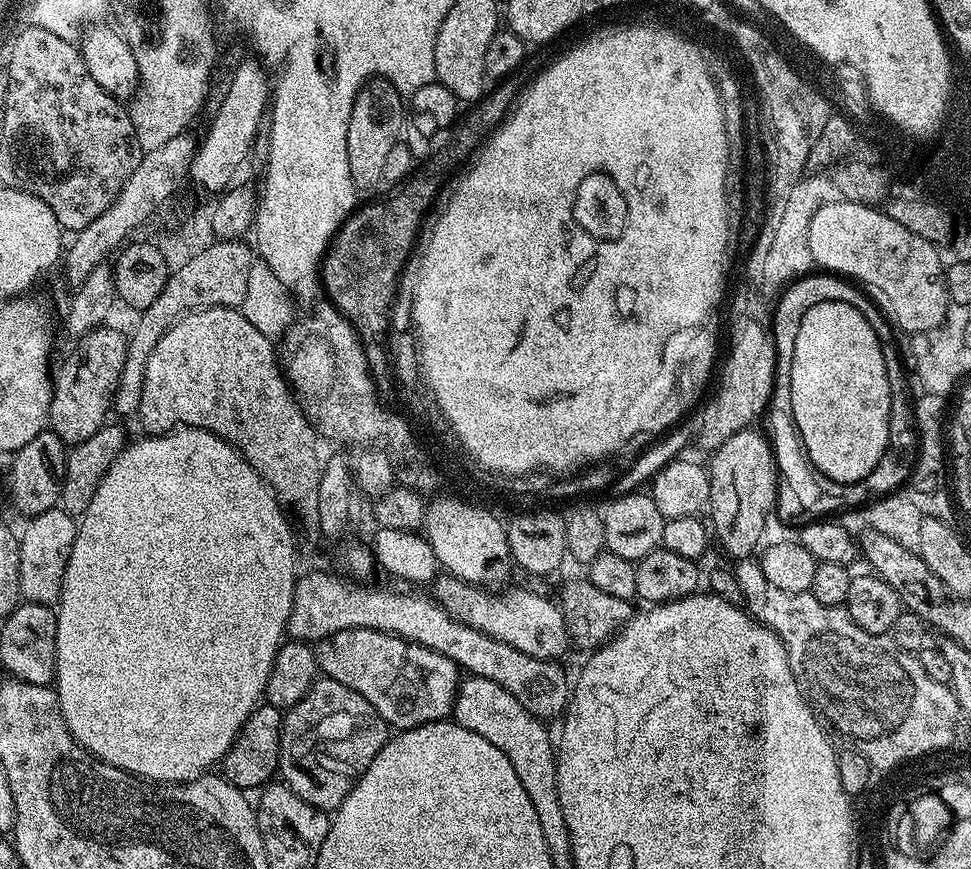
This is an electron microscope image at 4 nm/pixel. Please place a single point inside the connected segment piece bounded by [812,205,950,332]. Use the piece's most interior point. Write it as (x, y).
(863, 242)

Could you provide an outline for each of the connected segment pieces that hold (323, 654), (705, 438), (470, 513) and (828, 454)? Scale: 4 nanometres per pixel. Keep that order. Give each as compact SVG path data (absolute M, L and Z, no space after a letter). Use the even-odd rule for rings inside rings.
M351 628L330 634L315 645L314 651L316 667L327 679L342 682L362 694L393 729L417 728L453 715L462 669L426 646L411 644L387 632Z
M740 324L736 328L736 348L726 350L728 361L720 372L720 385L712 401L702 408L704 421L698 435L698 442L707 450L715 450L726 438L745 431L755 416L765 415L775 382L776 348L771 339L764 339L764 333L756 324Z
M454 500L430 502L424 509L422 535L428 540L436 555L437 565L445 573L457 576L468 584L496 586L500 576L513 567L509 548L504 548L503 532L499 524L475 507L465 507Z
M827 300L806 310L806 318L802 318L802 326L798 326L798 342L794 345L790 402L800 442L809 463L821 477L829 476L832 484L854 485L878 466L878 458L882 458L888 448L890 388L878 338L874 330L870 330L870 322L866 322L854 306L841 300Z

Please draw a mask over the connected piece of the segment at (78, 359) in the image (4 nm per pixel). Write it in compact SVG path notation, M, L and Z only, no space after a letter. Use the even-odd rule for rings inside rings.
M101 326L79 337L76 349L64 360L60 369L55 369L52 385L51 431L65 445L75 446L86 442L93 434L109 423L113 411L112 399L122 378L122 366L126 366L128 336L116 328Z

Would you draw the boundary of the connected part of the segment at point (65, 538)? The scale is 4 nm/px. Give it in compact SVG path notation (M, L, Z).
M57 506L42 514L31 517L20 534L19 590L21 599L31 604L53 605L59 601L62 578L65 576L66 562L73 548L76 529L75 517L63 507Z

